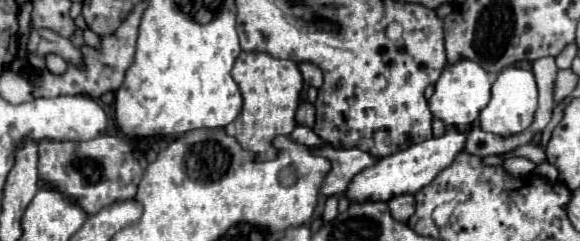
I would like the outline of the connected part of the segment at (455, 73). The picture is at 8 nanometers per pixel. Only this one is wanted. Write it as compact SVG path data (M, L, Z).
M462 59L454 65L446 65L440 79L434 85L434 95L428 101L428 107L434 117L442 119L446 125L458 125L458 129L468 131L470 125L478 119L480 111L490 101L490 75L470 59Z

